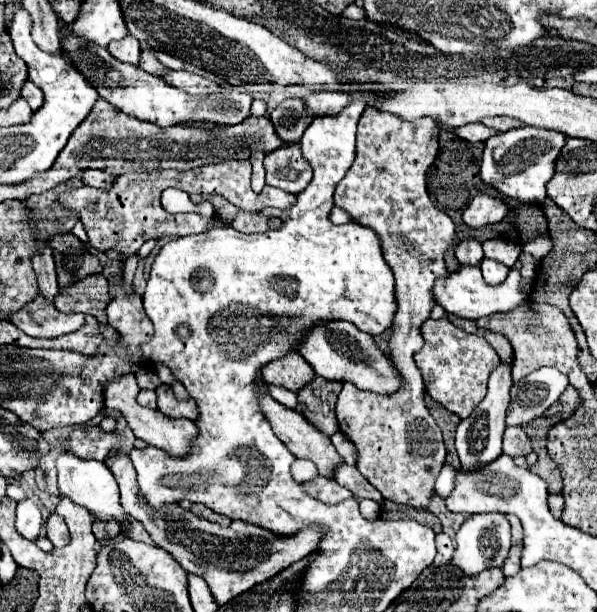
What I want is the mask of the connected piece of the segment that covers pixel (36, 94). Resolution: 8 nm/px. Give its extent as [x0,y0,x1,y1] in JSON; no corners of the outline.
[22,80,44,112]

